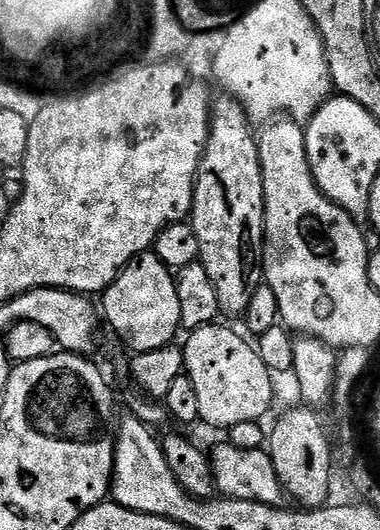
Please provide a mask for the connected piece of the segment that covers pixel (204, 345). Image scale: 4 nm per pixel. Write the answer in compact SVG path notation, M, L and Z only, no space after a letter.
M220 325L191 331L187 335L188 343L183 343L182 349L184 373L194 383L198 395L200 422L227 432L234 424L264 420L272 406L274 376L266 364L262 364L255 345L243 333L235 334L230 327Z

